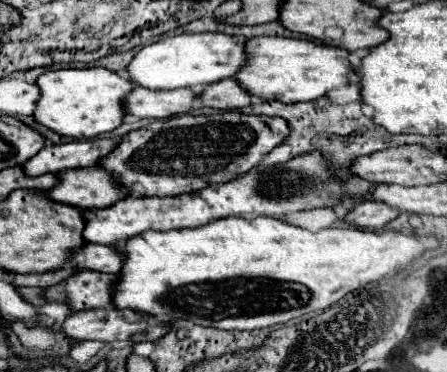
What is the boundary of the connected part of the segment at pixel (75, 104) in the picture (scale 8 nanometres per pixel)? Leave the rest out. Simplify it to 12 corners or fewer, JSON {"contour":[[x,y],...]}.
{"contour":[[101,66],[39,76],[37,122],[71,138],[121,126],[129,78]]}

